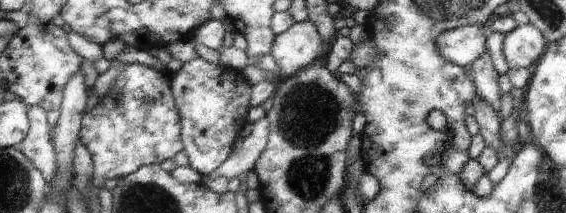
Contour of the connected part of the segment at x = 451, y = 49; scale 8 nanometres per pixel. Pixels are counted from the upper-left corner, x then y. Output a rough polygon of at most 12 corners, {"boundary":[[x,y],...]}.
{"boundary":[[477,25],[437,37],[441,56],[459,67],[487,53]]}

